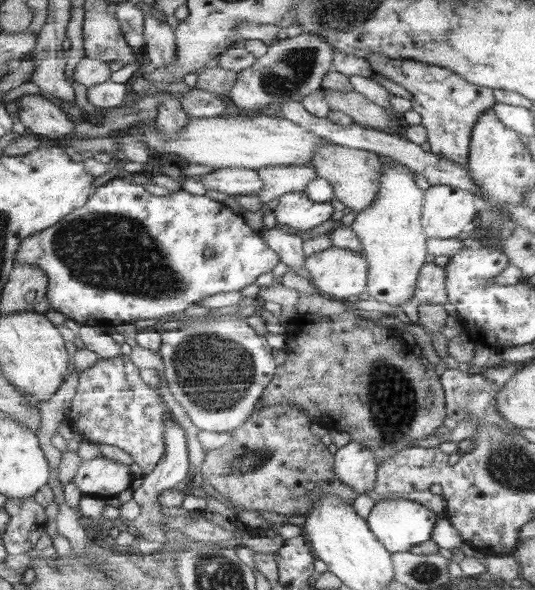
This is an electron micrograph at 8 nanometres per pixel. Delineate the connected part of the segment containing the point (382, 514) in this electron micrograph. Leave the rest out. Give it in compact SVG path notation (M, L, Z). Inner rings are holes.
M385 499L377 501L367 516L369 527L393 553L409 552L412 547L432 539L432 535L441 515L435 514L415 501L404 499Z

